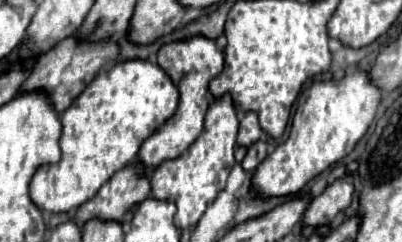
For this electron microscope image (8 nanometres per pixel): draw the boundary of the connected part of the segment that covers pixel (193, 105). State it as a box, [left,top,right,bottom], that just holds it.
[137,36,225,170]

